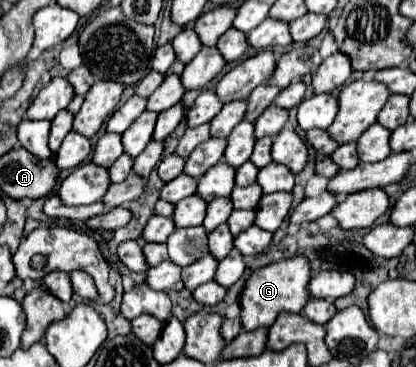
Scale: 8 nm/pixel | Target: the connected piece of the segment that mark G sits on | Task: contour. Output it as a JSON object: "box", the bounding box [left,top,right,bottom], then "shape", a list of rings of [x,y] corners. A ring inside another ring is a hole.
{"box":[239,256,311,330],"shape":[[[303,256],[281,260],[281,262],[255,270],[251,278],[247,280],[241,292],[241,300],[239,300],[243,328],[255,330],[259,326],[271,326],[281,310],[295,312],[295,314],[301,312],[301,308],[309,300],[309,290],[307,290],[309,278],[311,278],[311,268],[309,268],[307,258]]]}

